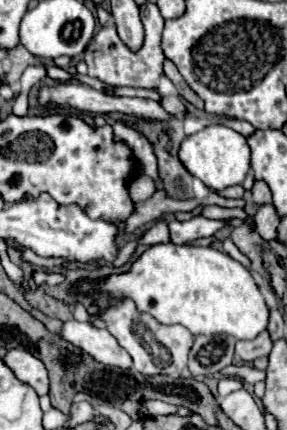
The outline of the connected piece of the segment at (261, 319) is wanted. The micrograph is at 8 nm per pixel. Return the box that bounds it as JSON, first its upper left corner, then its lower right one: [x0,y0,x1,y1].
[70,245,268,339]

